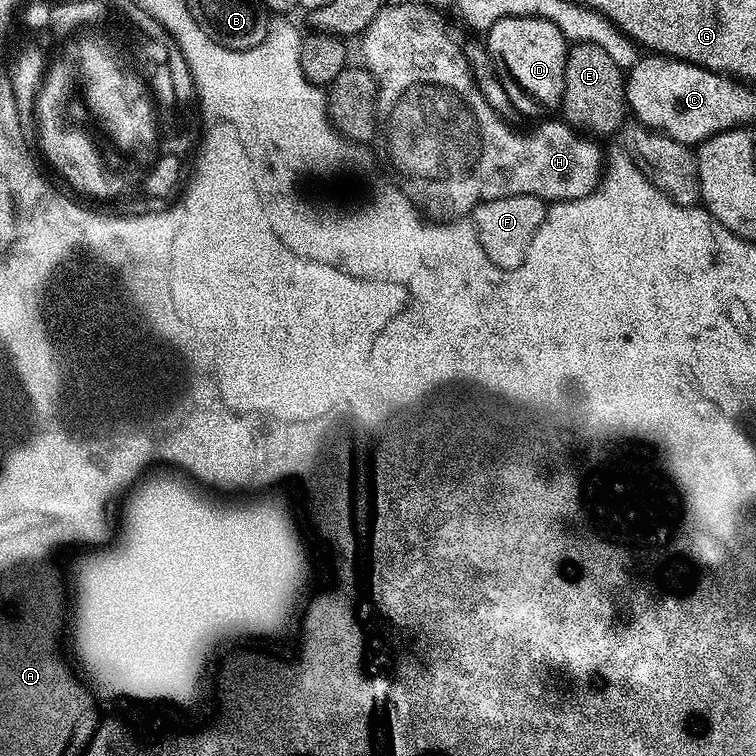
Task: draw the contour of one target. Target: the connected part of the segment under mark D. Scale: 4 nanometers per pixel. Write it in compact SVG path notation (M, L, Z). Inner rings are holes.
M537 16L502 18L488 29L486 47L498 70L498 78L512 95L514 106L521 117L544 118L552 114L547 112L552 112L555 108L557 111L561 107L564 98L564 71L570 47L563 28Z

